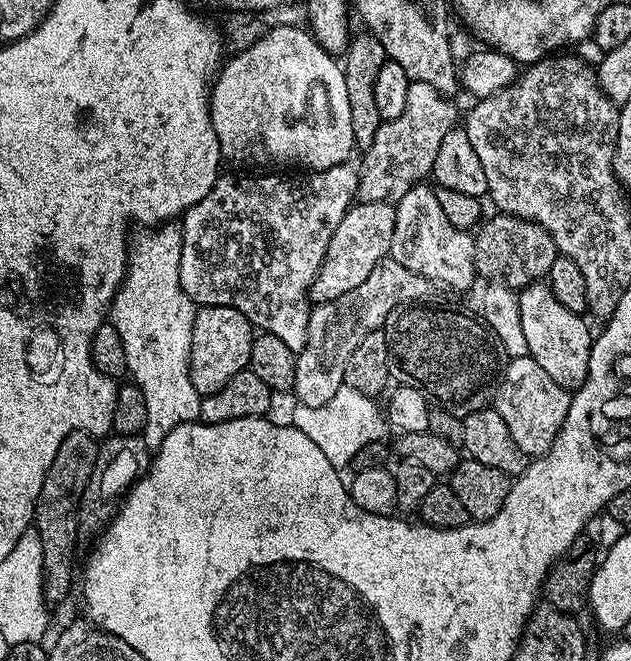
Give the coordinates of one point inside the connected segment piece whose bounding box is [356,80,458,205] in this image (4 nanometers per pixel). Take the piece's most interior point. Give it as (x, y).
(402, 155)

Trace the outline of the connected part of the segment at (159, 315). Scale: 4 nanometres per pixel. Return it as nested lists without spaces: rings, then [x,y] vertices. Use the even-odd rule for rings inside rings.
[[[169,222],[144,230],[140,237],[131,241],[128,250],[128,266],[124,281],[110,305],[110,323],[122,338],[126,349],[128,376],[142,390],[146,398],[148,421],[142,439],[149,449],[155,450],[179,424],[191,424],[200,420],[200,401],[202,397],[190,382],[190,342],[194,334],[194,318],[197,305],[182,290],[180,285],[180,259],[182,258],[182,232],[175,223]]]

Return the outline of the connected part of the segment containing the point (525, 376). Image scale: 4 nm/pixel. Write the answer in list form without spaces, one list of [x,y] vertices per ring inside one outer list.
[[[521,354],[511,360],[505,372],[503,369],[495,392],[492,407],[506,423],[510,436],[524,451],[525,457],[535,458],[542,455],[552,445],[562,422],[565,421],[571,391],[556,382],[532,356]]]

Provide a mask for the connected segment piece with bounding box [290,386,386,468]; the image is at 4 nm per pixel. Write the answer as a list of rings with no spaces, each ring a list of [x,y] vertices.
[[[342,387],[334,398],[328,402],[322,402],[322,406],[306,406],[297,403],[292,412],[290,423],[293,428],[302,430],[310,442],[314,442],[322,454],[329,458],[332,465],[337,468],[347,467],[353,460],[354,454],[358,454],[368,442],[381,439],[386,432],[386,416],[376,405],[377,401],[366,394],[358,394],[358,390],[350,387]]]

